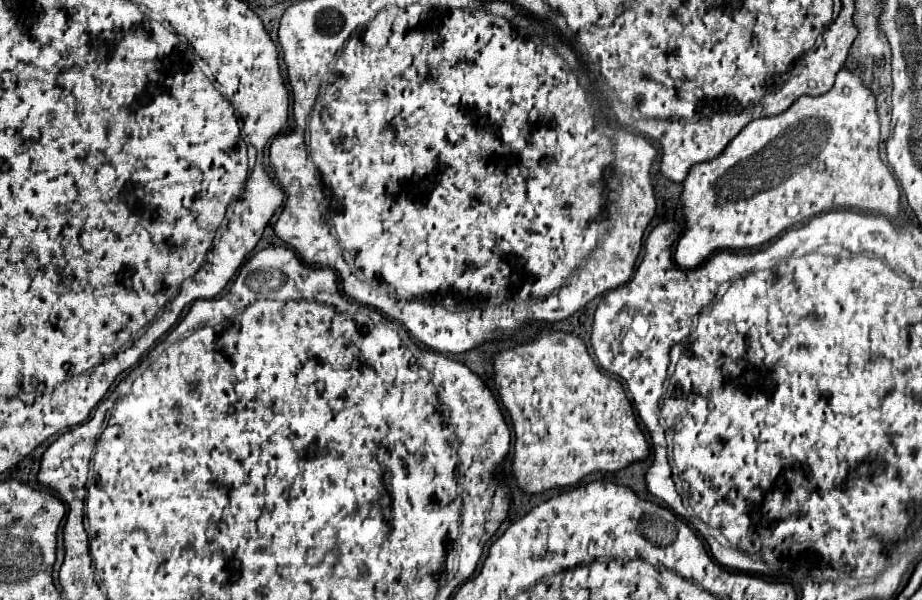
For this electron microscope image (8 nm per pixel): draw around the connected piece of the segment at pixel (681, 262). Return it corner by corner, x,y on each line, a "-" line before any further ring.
841,69
837,73
837,81
835,81
831,91
827,91
823,95
817,95
817,97
801,97
785,113
751,121
729,143
729,147
725,149
725,153
721,157
717,157
713,161
707,161
707,163
699,163
699,165
695,165
689,171
689,175
687,175
687,179
683,183
681,199
683,199
683,207
685,207
683,209
683,213
685,213
685,229
683,229
683,235
679,237
677,247
675,247
675,261
677,261
677,265
681,269
695,269
695,267
699,267
717,249
739,251
739,249
761,247
765,241
775,239
781,231
785,231
785,229
789,229
789,227
793,227
797,223
803,223
805,219
809,219
813,215
819,215
819,213
825,213
825,211
831,211
831,209
837,209
837,207
849,207
849,209
869,213
881,213
881,215
890,218
896,218
900,212
900,188
898,182
889,170
889,167
881,161
879,155
879,117
877,117
877,111
875,111
875,97
861,83
861,79
857,75
853,75
851,71
847,71
847,69

